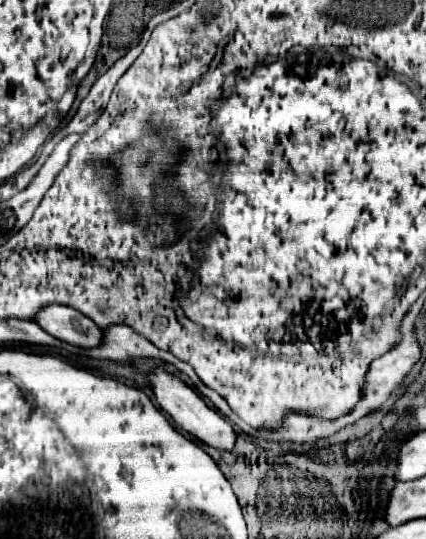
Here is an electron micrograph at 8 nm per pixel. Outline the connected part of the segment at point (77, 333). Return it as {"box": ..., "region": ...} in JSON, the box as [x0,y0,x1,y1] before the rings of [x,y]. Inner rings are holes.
{"box":[35,305,101,347],"region":[[[47,305],[41,307],[35,315],[35,323],[49,335],[79,347],[95,347],[101,341],[101,329],[85,319],[79,311],[73,311],[65,305]]]}

